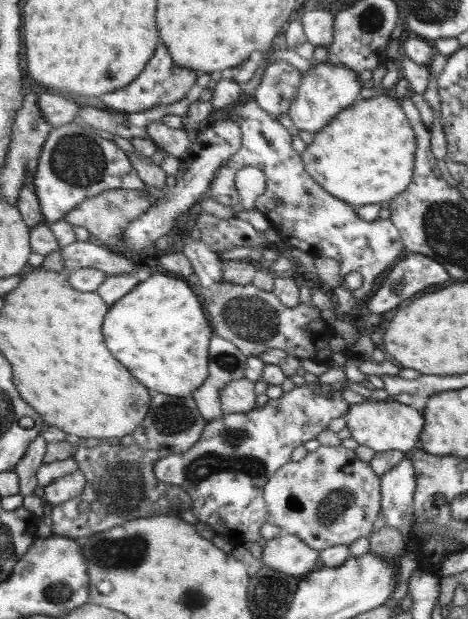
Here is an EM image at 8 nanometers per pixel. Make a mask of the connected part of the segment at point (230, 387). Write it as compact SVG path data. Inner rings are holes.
M246 378L233 380L219 391L225 413L247 413L257 407L254 383Z

